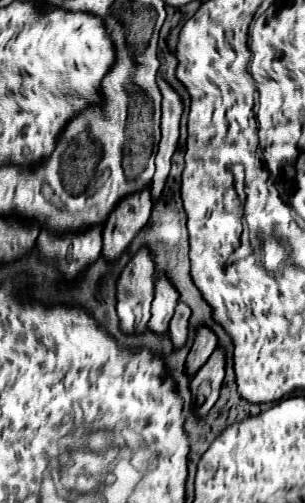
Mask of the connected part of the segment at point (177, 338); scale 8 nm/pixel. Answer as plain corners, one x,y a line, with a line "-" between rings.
179,302
177,310
175,310
175,316
171,318
171,324
169,324
169,332
171,332
175,348
181,348
187,340
189,318
191,318
191,308
187,308
185,302

